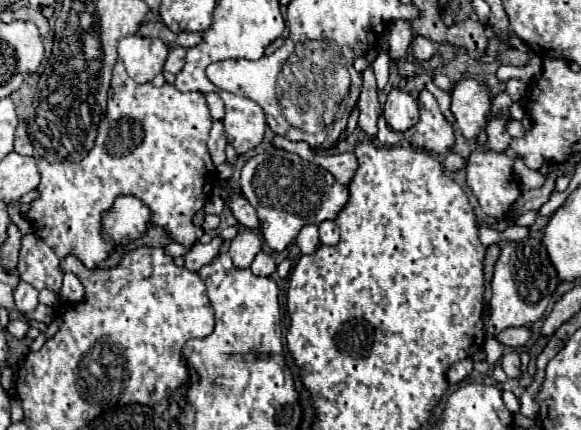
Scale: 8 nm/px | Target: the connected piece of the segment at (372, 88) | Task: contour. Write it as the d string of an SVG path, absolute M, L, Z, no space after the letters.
M368 67L362 75L364 75L364 87L362 87L362 95L358 99L358 107L360 107L358 125L368 137L376 137L376 133L378 133L376 121L378 121L382 107L378 103L376 79L374 79L374 73L372 73L372 67Z

